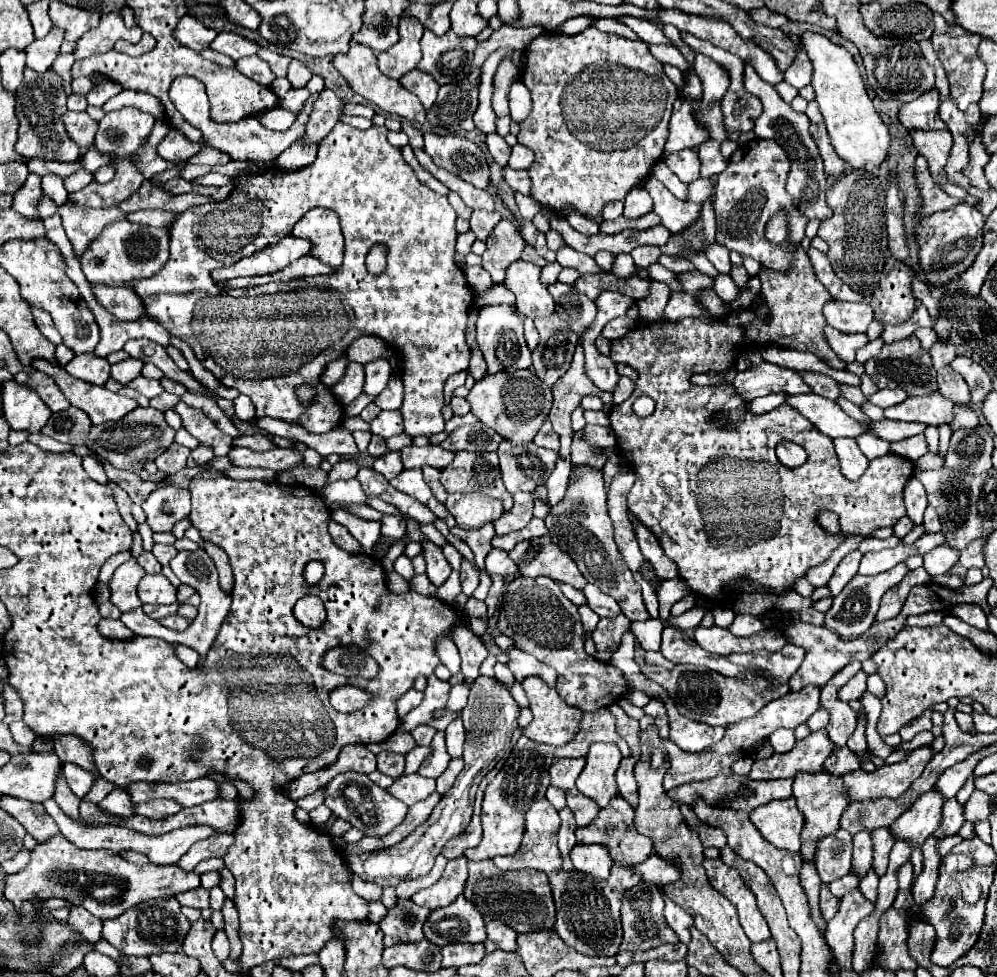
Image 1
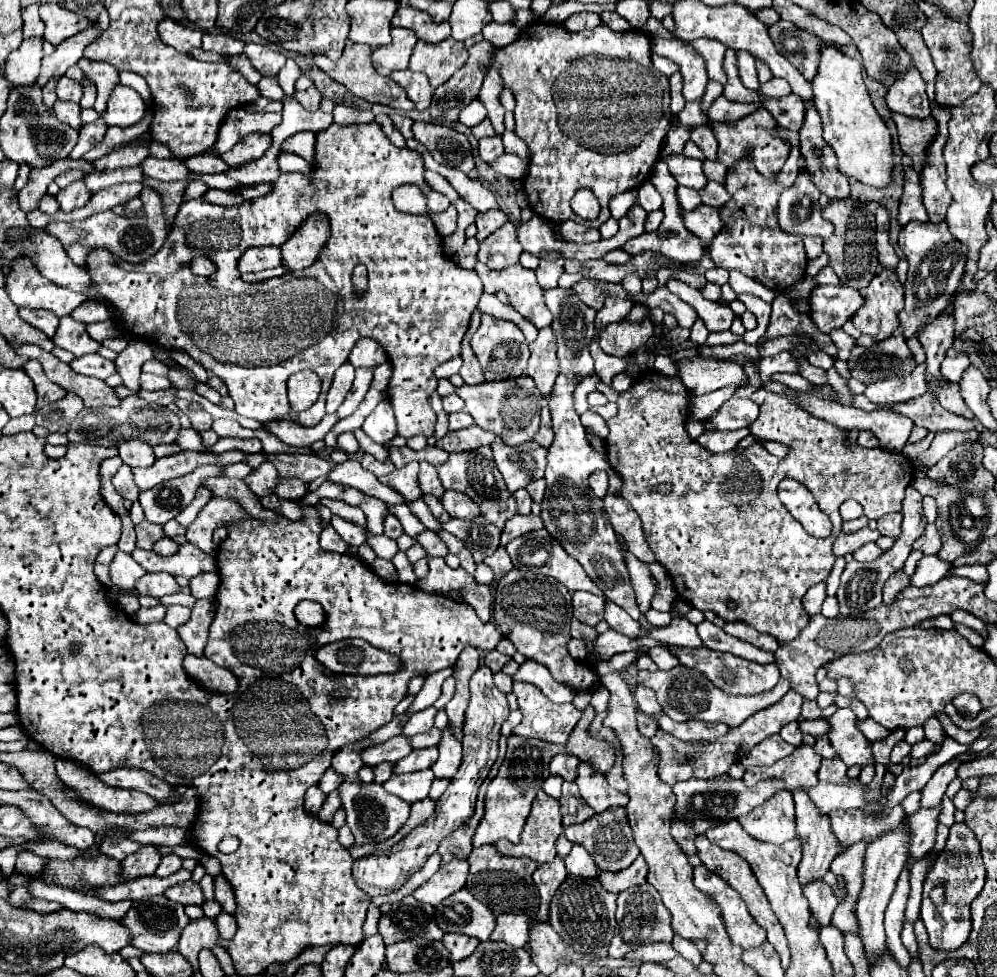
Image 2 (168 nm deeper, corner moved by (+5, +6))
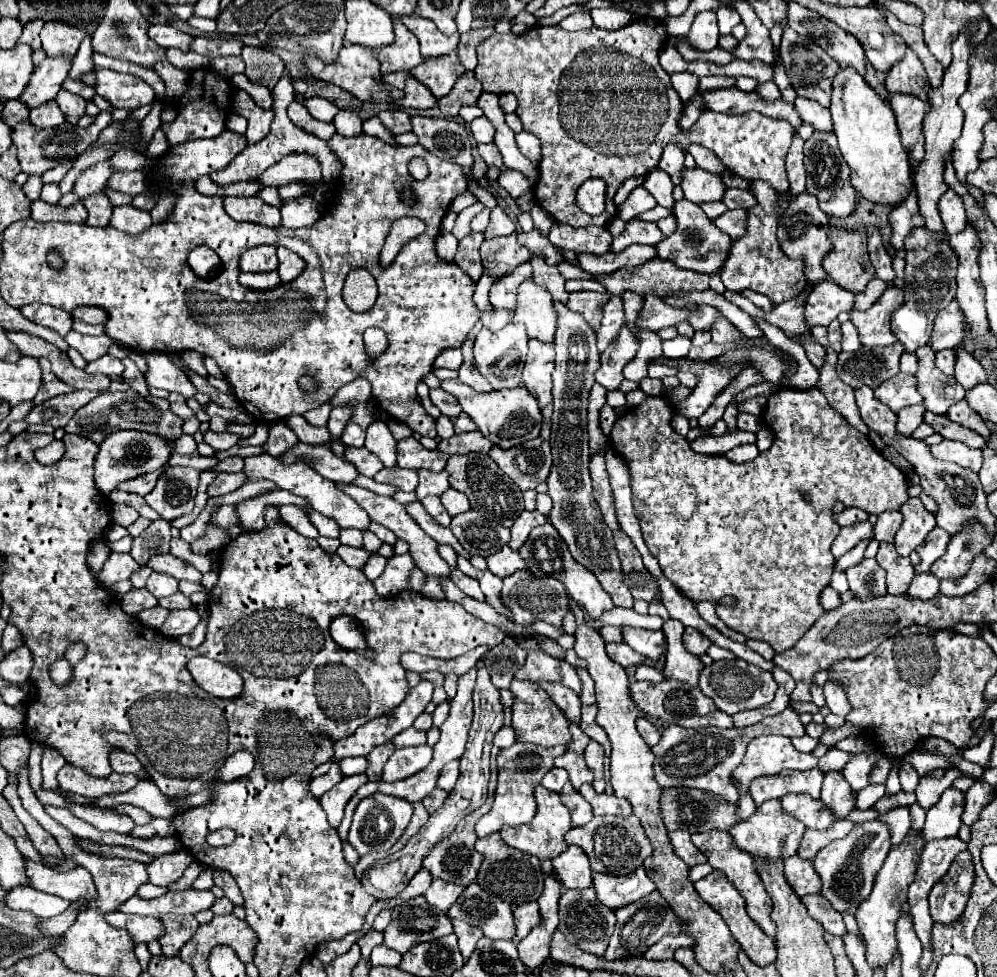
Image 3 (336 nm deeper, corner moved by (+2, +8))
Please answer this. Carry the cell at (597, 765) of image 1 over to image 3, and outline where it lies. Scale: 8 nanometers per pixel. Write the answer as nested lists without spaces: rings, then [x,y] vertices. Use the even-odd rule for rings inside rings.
[[[589,783],[581,785],[579,793],[581,793],[581,795],[587,799],[587,803],[593,807],[593,813],[595,813],[595,815],[623,815],[623,817],[625,817],[625,815],[631,815],[631,805],[629,805],[629,801],[617,799],[617,797],[607,797],[605,793],[597,795],[595,789],[593,789]]]

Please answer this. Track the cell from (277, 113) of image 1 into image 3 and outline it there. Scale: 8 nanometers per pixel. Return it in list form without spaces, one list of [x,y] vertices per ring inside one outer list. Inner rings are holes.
[[[233,113],[233,115],[229,115],[229,119],[227,119],[227,129],[229,131],[235,131],[235,133],[245,133],[245,127],[247,127],[247,121],[245,121],[245,117],[241,117],[241,115],[237,115],[237,113]]]

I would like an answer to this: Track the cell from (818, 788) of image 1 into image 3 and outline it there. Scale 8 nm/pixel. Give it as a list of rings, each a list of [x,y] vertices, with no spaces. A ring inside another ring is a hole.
[[[797,855],[785,859],[785,879],[797,893],[797,897],[813,895],[821,889],[821,879],[815,873],[811,861],[803,861]]]

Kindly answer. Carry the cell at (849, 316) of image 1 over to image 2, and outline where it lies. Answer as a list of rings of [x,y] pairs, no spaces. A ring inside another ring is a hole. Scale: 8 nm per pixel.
[[[846,285],[816,287],[810,295],[810,317],[822,333],[842,329],[844,323],[858,313],[862,299],[860,291]]]

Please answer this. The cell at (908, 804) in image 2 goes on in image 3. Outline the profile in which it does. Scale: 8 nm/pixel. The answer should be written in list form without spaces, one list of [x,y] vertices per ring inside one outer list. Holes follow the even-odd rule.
[[[897,807],[885,815],[879,815],[879,821],[885,821],[891,827],[891,847],[897,845],[897,841],[903,841],[909,827],[911,827],[911,819],[909,819],[909,809],[907,807]]]

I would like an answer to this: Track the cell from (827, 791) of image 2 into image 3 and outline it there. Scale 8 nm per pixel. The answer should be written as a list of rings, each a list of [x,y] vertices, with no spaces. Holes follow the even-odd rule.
[[[789,793],[781,799],[781,807],[795,819],[799,819],[801,823],[805,823],[805,827],[809,829],[827,829],[829,825],[833,825],[837,819],[829,813],[829,809],[825,809],[823,801],[815,801],[809,795],[797,795],[797,793]]]

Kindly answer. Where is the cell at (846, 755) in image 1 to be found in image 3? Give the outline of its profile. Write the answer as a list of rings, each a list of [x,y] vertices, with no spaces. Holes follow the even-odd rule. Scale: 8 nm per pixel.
[[[837,771],[825,773],[821,801],[825,803],[827,809],[831,809],[833,817],[837,817],[837,819],[845,819],[851,813],[851,809],[855,807],[853,789],[845,781],[845,777]]]

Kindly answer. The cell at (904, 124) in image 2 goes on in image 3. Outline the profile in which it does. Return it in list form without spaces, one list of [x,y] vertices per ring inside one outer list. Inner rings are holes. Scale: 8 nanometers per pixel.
[[[891,93],[887,103],[891,105],[891,109],[897,115],[897,125],[901,131],[901,141],[903,147],[907,149],[909,157],[913,161],[921,161],[923,159],[923,117],[929,111],[929,103],[917,99],[917,97],[909,97],[905,93]]]

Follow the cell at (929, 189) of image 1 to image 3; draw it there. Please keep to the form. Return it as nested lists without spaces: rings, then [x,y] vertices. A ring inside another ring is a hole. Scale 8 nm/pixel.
[[[899,205],[889,213],[889,225],[891,225],[891,245],[899,251],[905,245],[905,237],[909,237],[909,233],[915,227],[923,225],[923,217],[917,211],[917,205]]]

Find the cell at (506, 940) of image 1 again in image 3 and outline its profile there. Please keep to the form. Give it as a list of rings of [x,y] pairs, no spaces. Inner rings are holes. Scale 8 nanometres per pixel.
[[[529,901],[529,903],[519,905],[513,913],[515,913],[515,923],[517,923],[515,943],[519,943],[523,937],[527,937],[531,933],[533,927],[537,927],[541,923],[539,905],[537,905],[537,901]]]

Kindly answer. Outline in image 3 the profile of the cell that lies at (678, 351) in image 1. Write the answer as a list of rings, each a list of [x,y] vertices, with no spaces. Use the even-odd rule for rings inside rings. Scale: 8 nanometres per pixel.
[[[811,387],[811,389],[779,389],[769,397],[769,401],[765,405],[765,411],[763,411],[763,423],[767,423],[767,427],[773,431],[775,441],[773,441],[769,451],[763,451],[755,461],[745,463],[745,465],[731,463],[723,455],[699,455],[699,453],[695,453],[689,447],[689,441],[673,431],[671,417],[673,417],[673,407],[667,403],[667,399],[647,397],[639,407],[633,409],[633,413],[623,413],[615,421],[615,427],[611,431],[615,453],[619,457],[623,457],[623,461],[629,465],[631,487],[633,487],[633,505],[635,505],[635,515],[637,515],[639,525],[641,525],[643,541],[649,547],[649,551],[655,555],[655,559],[659,561],[667,579],[673,585],[677,585],[677,589],[685,597],[689,597],[693,601],[721,601],[723,597],[735,597],[737,603],[733,607],[715,603],[717,615],[721,617],[721,621],[727,627],[731,627],[733,631],[737,631],[737,633],[741,631],[741,635],[745,635],[747,639],[767,641],[775,649],[775,653],[783,653],[783,651],[791,649],[805,635],[805,631],[811,629],[813,623],[825,613],[825,609],[819,603],[819,595],[831,581],[831,573],[833,573],[833,565],[835,565],[835,557],[831,553],[831,543],[839,533],[839,525],[831,519],[833,503],[839,499],[847,507],[859,507],[859,509],[863,509],[867,513],[875,513],[875,515],[879,515],[881,511],[887,511],[887,509],[899,509],[909,499],[907,477],[895,465],[891,465],[871,445],[871,441],[863,433],[853,429],[835,409],[831,409],[825,395],[817,387]],[[805,495],[809,495],[811,499],[805,501]]]

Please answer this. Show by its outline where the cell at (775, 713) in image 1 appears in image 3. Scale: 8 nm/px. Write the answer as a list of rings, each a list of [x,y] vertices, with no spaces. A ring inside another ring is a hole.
[[[787,707],[777,717],[765,717],[765,721],[759,721],[757,725],[745,727],[745,729],[717,729],[717,727],[699,727],[699,729],[685,729],[679,725],[669,725],[661,741],[651,749],[655,755],[653,771],[655,781],[661,787],[685,787],[685,789],[701,789],[713,795],[719,795],[721,799],[729,803],[739,803],[737,789],[731,785],[731,773],[733,769],[743,761],[745,747],[751,739],[759,735],[785,735],[785,737],[803,737],[805,727],[799,721],[799,715]]]

